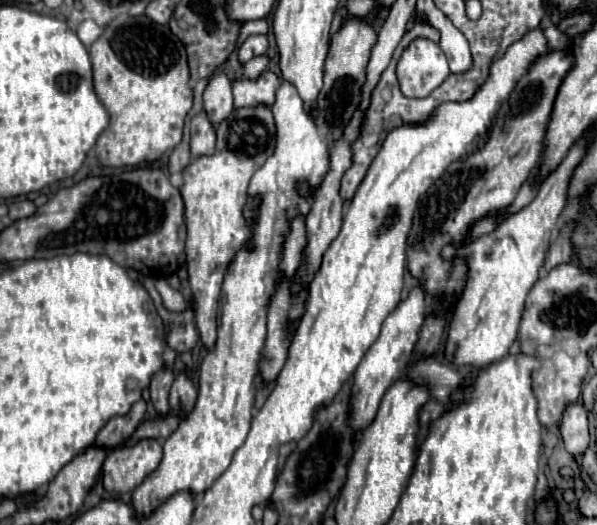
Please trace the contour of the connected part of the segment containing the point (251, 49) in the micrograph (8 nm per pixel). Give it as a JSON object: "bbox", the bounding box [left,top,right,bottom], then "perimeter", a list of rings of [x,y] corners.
{"bbox":[238,34,268,64],"perimeter":[[[256,34],[256,36],[248,36],[246,42],[242,42],[240,50],[238,50],[238,58],[244,64],[246,60],[264,54],[268,50],[268,38],[264,34]]]}

